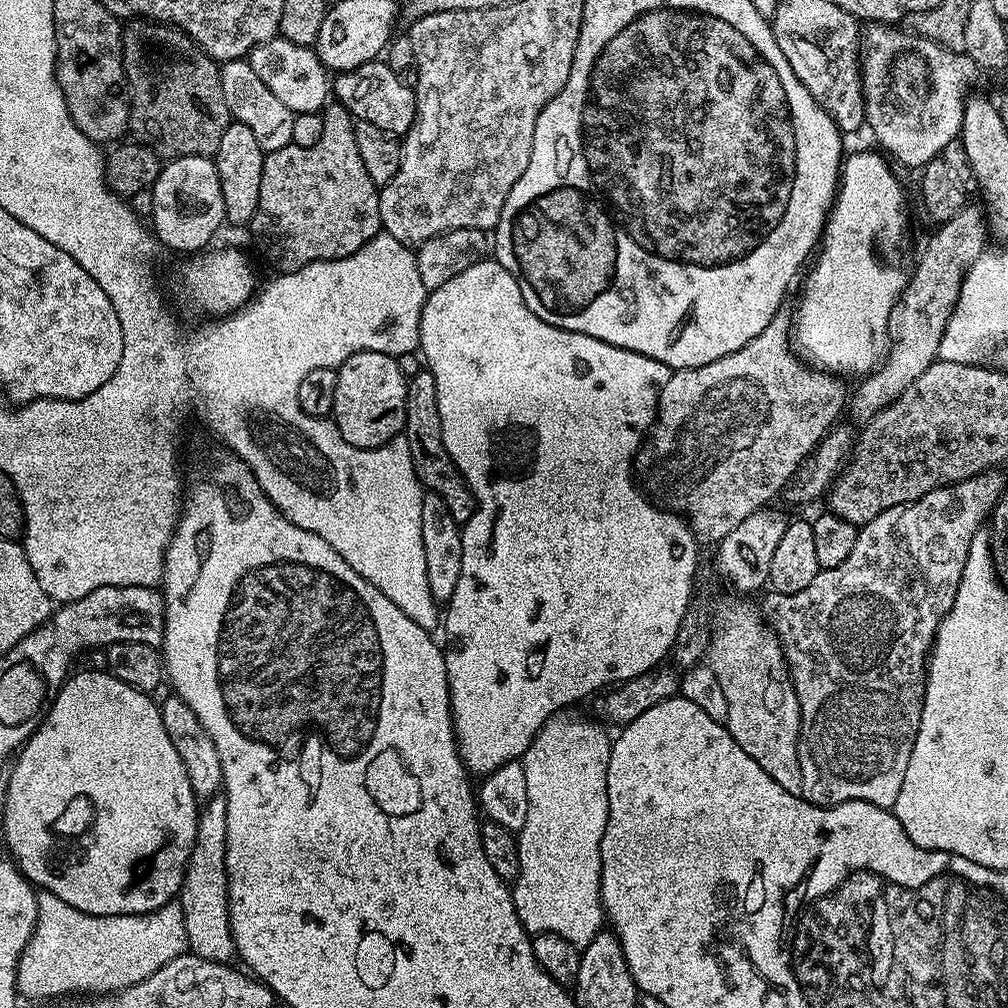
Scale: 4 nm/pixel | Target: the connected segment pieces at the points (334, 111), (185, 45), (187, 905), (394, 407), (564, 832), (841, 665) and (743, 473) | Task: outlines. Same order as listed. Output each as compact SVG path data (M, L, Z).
M329 102L322 109L322 138L309 148L289 146L264 157L262 190L258 190L258 210L250 225L256 248L273 264L277 273L297 272L319 260L341 260L354 254L382 231L380 188L366 174L358 142L354 138L356 120L343 104Z
M136 18L123 29L124 73L128 75L130 103L128 105L128 126L139 143L148 145L161 158L178 156L215 157L218 146L222 146L222 134L230 122L226 94L222 94L220 81L221 65L207 56L193 40L173 28L154 20Z
M217 794L207 801L207 804L203 807L203 810L199 813L196 822L196 841L192 847L192 853L188 859L188 868L184 872L184 881L180 887L178 895L178 903L182 910L182 918L184 919L184 925L186 926L186 938L188 939L188 946L193 956L200 956L203 960L218 960L221 962L231 961L234 956L234 945L232 942L232 927L228 921L228 867L226 866L226 802L223 795Z
M355 352L339 361L336 377L338 386L334 386L331 419L336 421L340 437L350 446L381 448L403 433L408 381L396 357L387 352Z
M557 714L548 717L547 722L542 726L542 730L530 742L530 746L524 752L522 763L526 774L526 822L516 836L518 862L520 863L520 875L516 877L511 885L512 901L516 907L518 918L522 926L529 934L537 932L549 932L558 934L558 938L566 938L578 949L590 946L590 942L602 931L606 924L604 914L604 903L600 901L600 871L602 870L602 858L600 857L600 847L602 846L602 834L606 830L606 818L608 817L608 791L606 790L606 770L608 769L608 759L612 749L613 737L604 733L604 728L600 724L595 724L592 720L567 720L567 715Z
M989 470L981 475L972 476L968 480L959 480L956 484L949 484L942 488L936 488L932 492L927 492L922 498L918 498L909 504L899 504L890 510L886 510L882 514L878 514L878 518L874 518L870 523L863 525L856 533L856 541L854 542L854 550L850 550L850 558L846 558L846 562L842 562L842 566L834 566L833 568L825 568L819 572L814 578L814 582L810 582L810 586L806 586L806 590L798 590L798 594L782 594L781 592L769 591L768 597L762 603L762 615L769 628L776 633L780 640L781 646L784 648L784 659L788 662L788 670L792 673L792 685L796 691L798 698L798 706L800 707L800 737L798 738L798 766L802 766L802 790L800 795L805 800L809 800L811 804L817 804L820 808L830 808L834 804L842 802L870 802L879 808L891 809L895 805L898 798L898 790L902 790L902 778L906 778L906 766L910 766L910 754L914 750L914 742L918 734L918 726L920 725L920 715L922 714L922 706L924 705L924 685L926 683L926 669L928 666L928 658L932 650L932 644L936 640L936 631L938 626L944 620L944 615L951 609L951 604L955 600L955 592L958 590L959 580L962 578L963 568L966 566L967 554L972 550L972 539L981 531L980 523L987 521L991 517L992 509L996 506L996 501L1000 499L1001 492L1005 491L1006 484L999 476L999 471Z
M773 322L758 334L742 350L734 354L726 354L726 358L718 358L714 362L706 362L706 366L697 368L682 368L673 371L668 380L660 387L660 400L656 404L656 419L652 422L652 427L647 433L646 439L640 445L640 451L634 457L634 468L642 479L648 483L646 492L649 497L665 512L675 512L682 514L689 528L692 529L692 535L701 541L712 540L718 542L730 534L739 526L745 518L750 518L759 508L771 505L772 500L788 484L788 479L801 471L802 465L812 456L816 450L816 445L828 435L830 429L836 423L836 415L840 412L840 407L845 407L846 392L844 396L844 384L839 380L839 375L833 374L828 370L815 372L812 368L800 364L800 360L794 353L788 349L788 328L781 322Z

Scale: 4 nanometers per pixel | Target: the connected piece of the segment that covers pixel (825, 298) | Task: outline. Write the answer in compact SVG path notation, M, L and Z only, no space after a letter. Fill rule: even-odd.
M856 152L843 161L836 198L822 233L820 257L818 252L816 269L808 278L800 310L809 350L824 363L821 365L834 372L867 374L883 361L890 344L888 319L908 285L909 273L906 268L904 272L904 192L888 169L889 161L876 152Z

